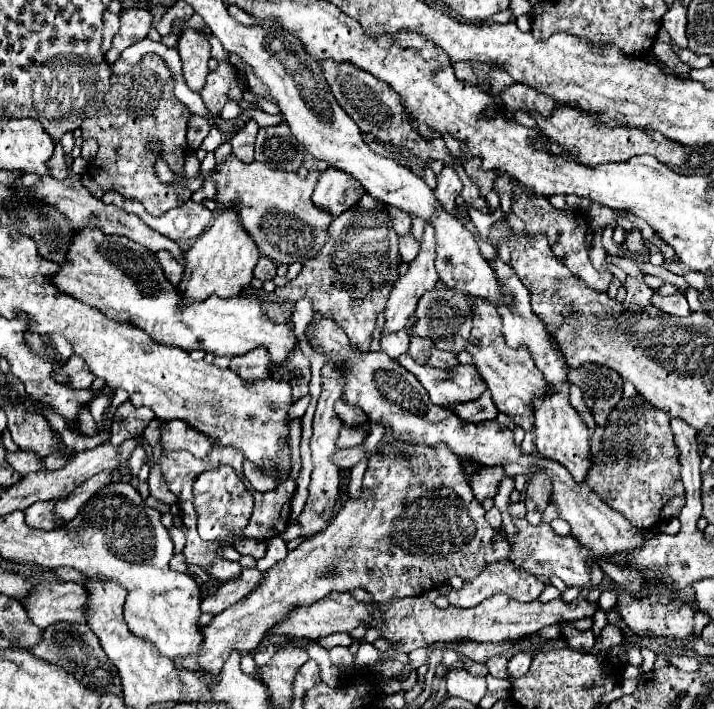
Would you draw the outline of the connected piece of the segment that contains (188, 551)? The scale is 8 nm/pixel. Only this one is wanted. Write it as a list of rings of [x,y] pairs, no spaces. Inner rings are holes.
[[[183,515],[183,527],[186,532],[186,548],[184,548],[184,558],[186,564],[198,566],[202,570],[208,570],[214,560],[218,558],[218,548],[220,546],[232,546],[234,542],[206,542],[200,540],[197,530],[197,517],[190,515]]]

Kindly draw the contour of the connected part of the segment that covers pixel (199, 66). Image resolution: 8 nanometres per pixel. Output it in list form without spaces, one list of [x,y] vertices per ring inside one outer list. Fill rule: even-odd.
[[[186,28],[178,40],[178,52],[182,60],[182,74],[188,88],[200,92],[208,76],[210,44],[198,30]]]

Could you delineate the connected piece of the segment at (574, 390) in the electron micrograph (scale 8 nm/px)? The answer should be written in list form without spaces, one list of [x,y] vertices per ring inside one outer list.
[[[570,384],[569,401],[583,416],[586,426],[588,426],[588,428],[594,428],[594,426],[596,426],[594,416],[592,416],[592,412],[584,402],[582,391],[576,385]]]

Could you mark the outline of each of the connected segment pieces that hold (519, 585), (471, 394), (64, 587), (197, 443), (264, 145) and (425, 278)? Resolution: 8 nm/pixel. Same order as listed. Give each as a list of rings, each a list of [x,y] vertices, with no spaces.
[[[502,560],[494,566],[486,566],[486,570],[482,570],[482,574],[478,574],[478,578],[472,582],[466,582],[462,590],[452,590],[448,600],[450,604],[462,608],[474,606],[476,602],[492,598],[494,594],[506,594],[518,602],[532,602],[542,590],[544,584],[536,574],[514,566],[510,560]]]
[[[410,354],[398,356],[396,362],[420,380],[430,394],[430,400],[438,406],[444,406],[446,402],[468,402],[486,390],[486,384],[474,366],[460,364],[454,368],[454,372],[446,374],[444,370],[420,366]]]
[[[42,582],[24,606],[42,630],[54,622],[86,624],[86,596],[86,586],[78,582]]]
[[[182,420],[162,422],[160,428],[162,428],[164,454],[174,452],[174,450],[186,450],[190,454],[196,454],[198,458],[204,458],[218,444],[212,436],[206,436],[206,434],[194,430],[190,424],[186,424]]]
[[[266,126],[256,136],[256,162],[266,162],[276,170],[298,172],[304,158],[298,154],[298,140],[294,140],[290,126]]]
[[[426,226],[418,258],[410,264],[408,272],[400,276],[394,284],[388,306],[384,310],[386,322],[382,328],[382,336],[404,330],[410,316],[414,314],[414,304],[418,302],[418,296],[434,288],[436,282],[438,274],[434,270],[434,230]]]

